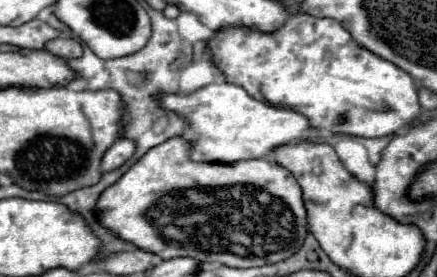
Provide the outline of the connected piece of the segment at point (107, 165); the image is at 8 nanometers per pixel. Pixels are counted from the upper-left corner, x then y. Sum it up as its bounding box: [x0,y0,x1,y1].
[103,138,135,172]

